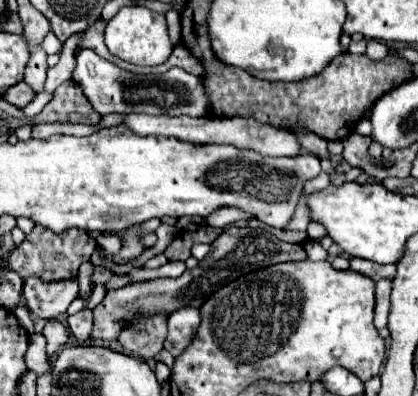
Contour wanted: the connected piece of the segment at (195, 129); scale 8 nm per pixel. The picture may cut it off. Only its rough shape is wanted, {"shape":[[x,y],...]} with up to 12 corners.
{"shape":[[124,114],[138,136],[300,154],[288,130],[254,118]]}

